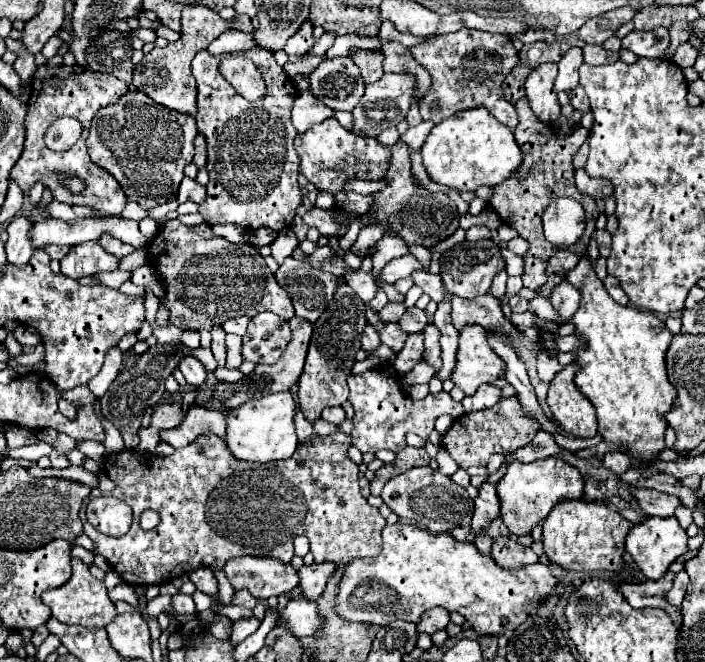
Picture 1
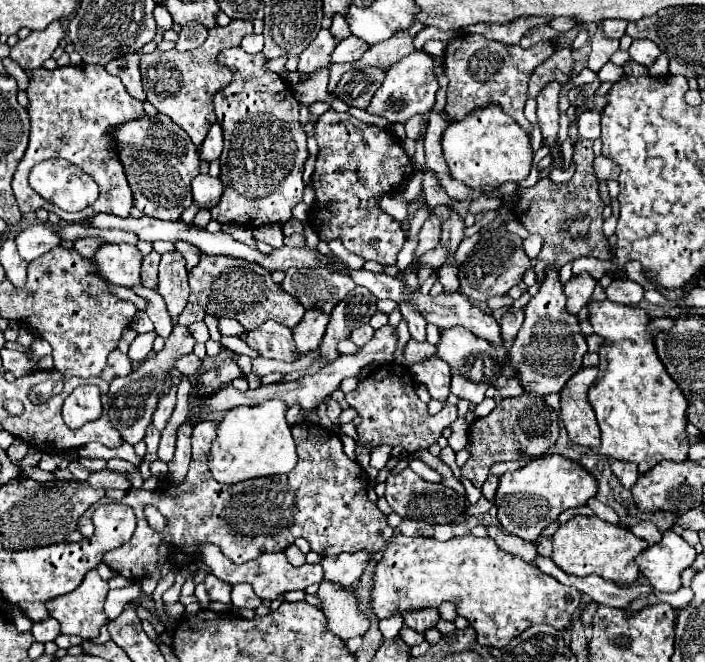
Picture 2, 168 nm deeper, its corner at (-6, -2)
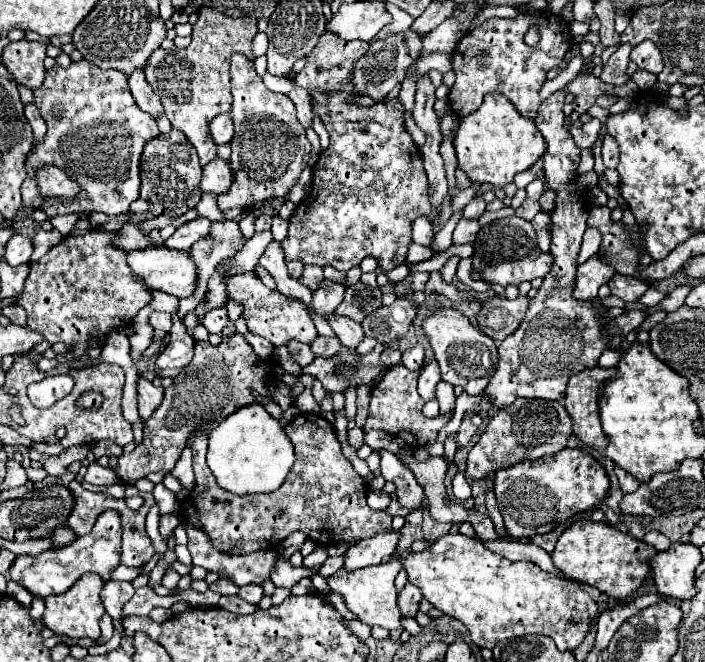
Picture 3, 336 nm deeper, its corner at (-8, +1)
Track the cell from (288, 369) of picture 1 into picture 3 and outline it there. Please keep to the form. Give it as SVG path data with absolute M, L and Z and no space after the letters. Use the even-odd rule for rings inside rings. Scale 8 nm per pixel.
M330 283L324 289L314 291L312 295L312 311L316 315L320 315L322 319L326 319L328 315L334 313L334 309L338 307L338 303L344 299L344 287L340 283Z

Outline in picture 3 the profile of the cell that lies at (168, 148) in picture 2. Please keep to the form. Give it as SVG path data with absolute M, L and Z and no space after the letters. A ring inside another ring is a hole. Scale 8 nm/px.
M174 127L170 133L160 133L158 137L150 139L144 145L142 157L140 157L140 179L142 179L142 191L140 197L148 201L150 213L156 215L168 215L168 217L180 217L194 209L202 197L198 185L202 177L202 167L198 163L196 149L192 143L188 143L188 137L182 131L176 131Z

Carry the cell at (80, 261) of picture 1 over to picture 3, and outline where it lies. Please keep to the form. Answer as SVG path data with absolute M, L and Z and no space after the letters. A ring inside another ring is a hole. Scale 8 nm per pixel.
M146 247L146 249L126 251L126 259L132 273L140 281L144 281L148 289L158 289L178 299L192 295L192 291L196 289L196 269L186 251L170 251L166 247Z

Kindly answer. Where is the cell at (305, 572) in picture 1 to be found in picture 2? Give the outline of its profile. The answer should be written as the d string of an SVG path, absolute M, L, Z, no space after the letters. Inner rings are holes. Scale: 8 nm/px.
M366 550L340 556L326 556L322 560L324 578L330 582L338 582L340 586L354 586L354 582L358 582L358 578L362 576L368 560L370 554Z

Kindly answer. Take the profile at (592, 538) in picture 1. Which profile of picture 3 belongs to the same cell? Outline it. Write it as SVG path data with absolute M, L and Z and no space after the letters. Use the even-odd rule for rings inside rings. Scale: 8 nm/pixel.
M576 519L564 533L560 535L556 549L552 553L554 565L564 573L564 577L588 583L610 597L624 599L632 591L640 587L644 577L650 571L648 559L656 553L656 549L644 541L636 541L628 533L618 531L606 523L596 523L588 519Z

